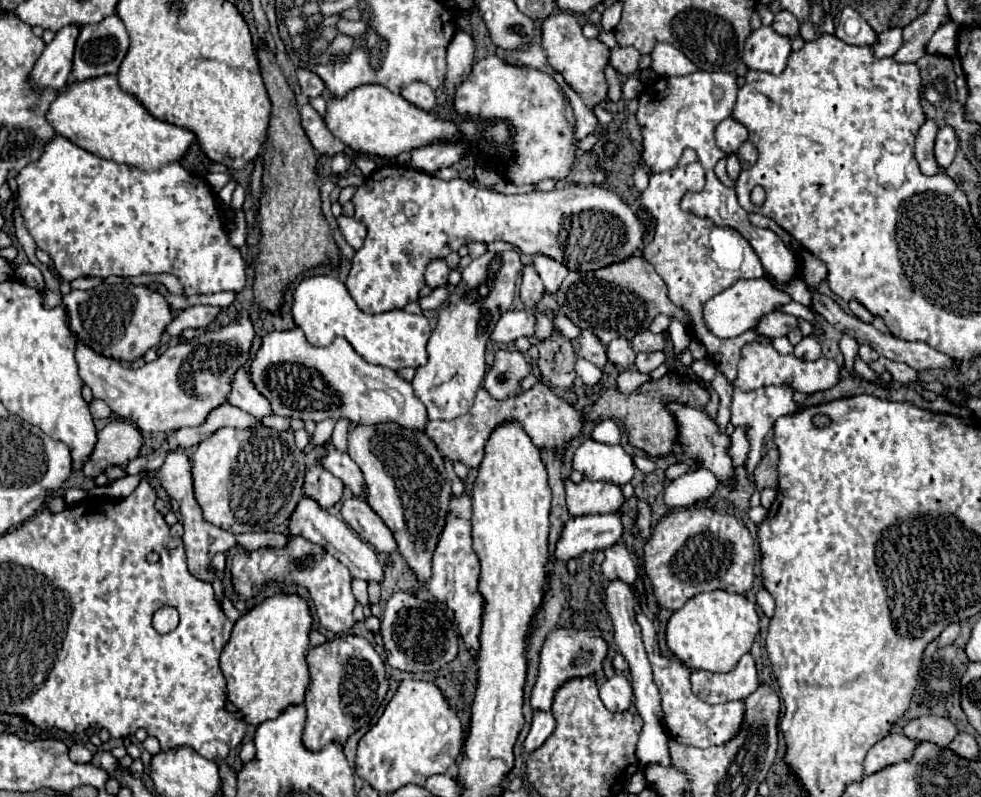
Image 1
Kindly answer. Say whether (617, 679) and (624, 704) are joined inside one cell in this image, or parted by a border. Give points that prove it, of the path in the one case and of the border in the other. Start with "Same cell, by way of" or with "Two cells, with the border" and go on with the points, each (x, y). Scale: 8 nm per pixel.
Same cell, by way of (626, 697)

